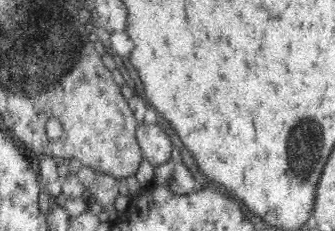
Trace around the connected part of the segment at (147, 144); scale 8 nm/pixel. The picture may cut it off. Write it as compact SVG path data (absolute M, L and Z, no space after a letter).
M138 122L136 140L142 149L144 158L152 165L161 165L170 161L172 140L156 122L151 124Z

